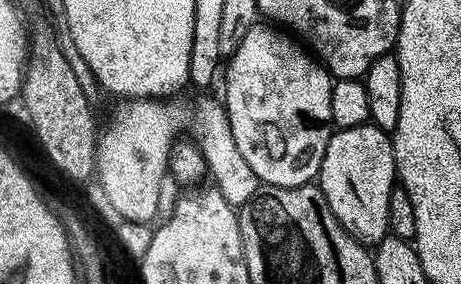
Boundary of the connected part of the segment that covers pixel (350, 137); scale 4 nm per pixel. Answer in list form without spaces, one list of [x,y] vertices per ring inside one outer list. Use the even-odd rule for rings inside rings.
[[[371,122],[335,130],[324,149],[324,161],[318,170],[316,183],[322,188],[336,221],[340,221],[344,230],[363,245],[377,245],[390,230],[388,201],[396,186],[393,138]]]

